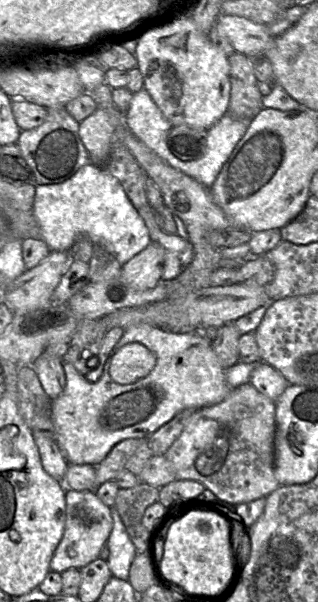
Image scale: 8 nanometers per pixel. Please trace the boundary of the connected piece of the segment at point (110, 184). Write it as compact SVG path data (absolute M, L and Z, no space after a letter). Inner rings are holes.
M90 162L61 183L36 184L33 213L39 226L39 237L51 251L71 251L78 239L87 237L94 244L103 246L123 265L152 241L145 221L129 200L119 180Z

